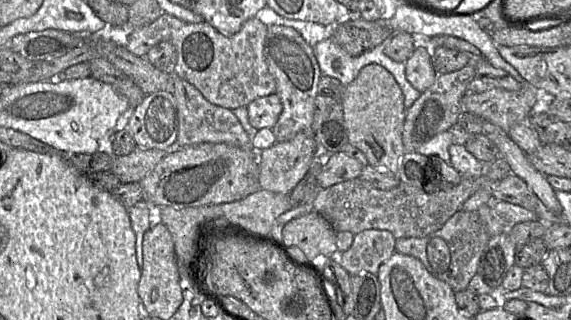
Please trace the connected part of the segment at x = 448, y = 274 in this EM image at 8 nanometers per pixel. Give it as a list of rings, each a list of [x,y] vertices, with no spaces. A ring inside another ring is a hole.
[[[459,210],[438,230],[425,237],[398,238],[395,250],[419,259],[436,278],[446,282],[454,292],[467,289],[477,273],[481,256],[490,239],[477,211]]]

